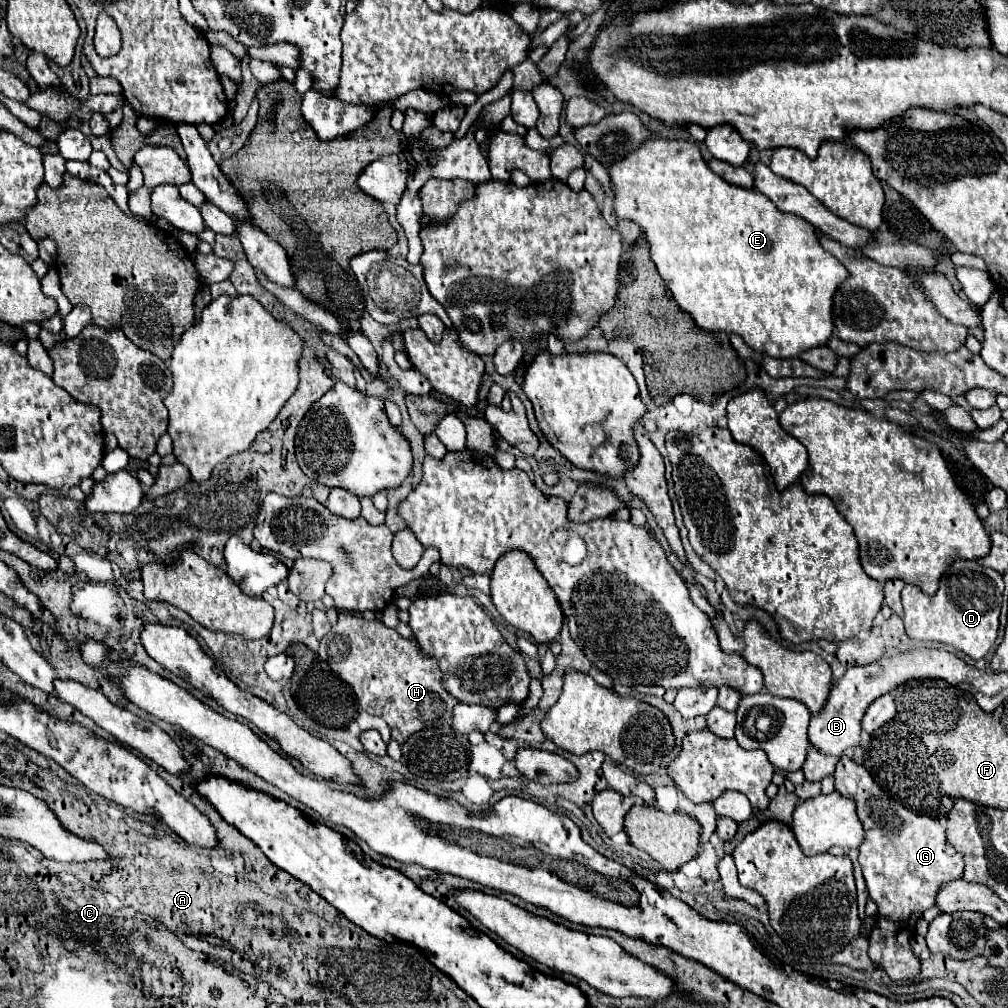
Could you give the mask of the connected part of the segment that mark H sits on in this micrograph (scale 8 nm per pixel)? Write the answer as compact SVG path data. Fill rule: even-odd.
M341 612L337 624L321 640L317 654L341 680L351 684L361 710L389 724L391 738L399 744L419 730L445 726L453 720L453 708L459 700L443 688L437 658L423 654L415 640L399 636L383 622L369 622L363 616Z

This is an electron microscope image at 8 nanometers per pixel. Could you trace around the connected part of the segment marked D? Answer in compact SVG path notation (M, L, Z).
M957 560L941 578L939 582L939 590L933 596L923 594L917 586L907 584L901 592L903 598L903 622L905 622L905 632L909 634L909 638L913 640L923 640L923 642L941 642L941 644L949 644L961 652L965 652L967 656L971 656L973 660L985 658L987 652L991 650L991 646L997 640L999 634L999 612L1001 612L1001 604L1003 604L1003 578L999 572L991 570L991 568L983 568L979 562L975 560Z

